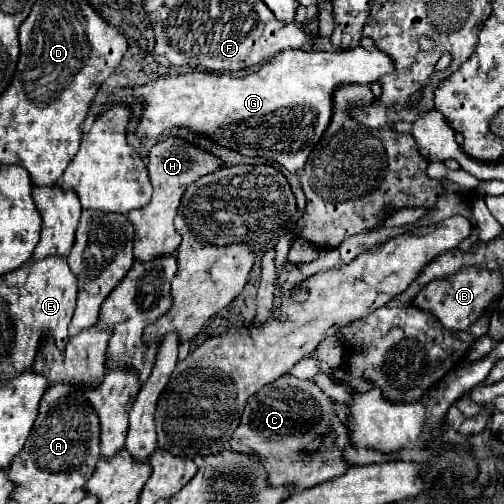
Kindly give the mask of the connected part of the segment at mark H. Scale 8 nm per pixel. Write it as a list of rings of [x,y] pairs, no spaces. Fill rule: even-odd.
[[[168,136],[164,140],[160,140],[148,156],[148,174],[150,174],[150,182],[154,188],[152,200],[146,208],[138,210],[138,212],[130,212],[128,220],[134,226],[134,260],[136,262],[148,262],[160,256],[170,256],[176,252],[176,248],[180,246],[178,232],[174,230],[174,216],[176,210],[180,206],[180,198],[184,194],[184,190],[198,180],[200,176],[206,176],[214,170],[220,168],[220,160],[200,148],[192,148],[186,140]]]

